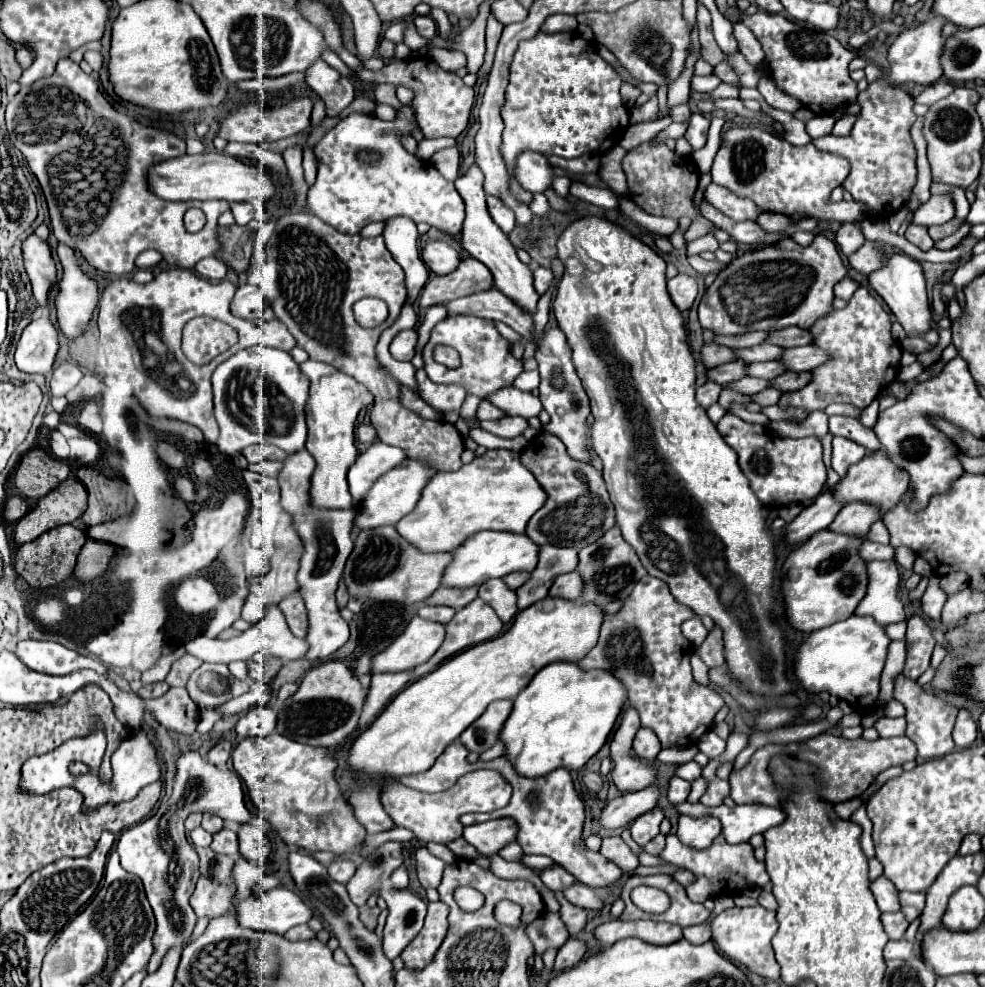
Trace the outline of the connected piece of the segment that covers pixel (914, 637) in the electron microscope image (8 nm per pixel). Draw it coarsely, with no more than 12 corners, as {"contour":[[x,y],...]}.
{"contour":[[920,613],[908,619],[904,675],[918,679],[936,645],[932,627]]}

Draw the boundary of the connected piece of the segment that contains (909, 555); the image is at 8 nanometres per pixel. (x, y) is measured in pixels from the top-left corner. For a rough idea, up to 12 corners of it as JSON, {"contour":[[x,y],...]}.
{"contour":[[906,547],[896,549],[896,561],[900,567],[912,571],[914,551]]}

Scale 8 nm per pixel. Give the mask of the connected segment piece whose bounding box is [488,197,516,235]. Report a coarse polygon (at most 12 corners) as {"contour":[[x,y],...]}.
{"contour":[[488,197],[494,223],[508,235],[514,229],[514,211],[500,199]]}

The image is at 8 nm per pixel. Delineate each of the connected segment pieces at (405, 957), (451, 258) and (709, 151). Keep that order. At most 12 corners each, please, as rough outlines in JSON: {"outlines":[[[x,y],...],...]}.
{"outlines":[[[428,903],[422,931],[400,955],[422,971],[448,931],[448,907]],[[430,241],[422,261],[436,275],[448,275],[460,253],[444,241]],[[714,117],[706,145],[692,153],[700,173],[708,173],[726,121]]]}

